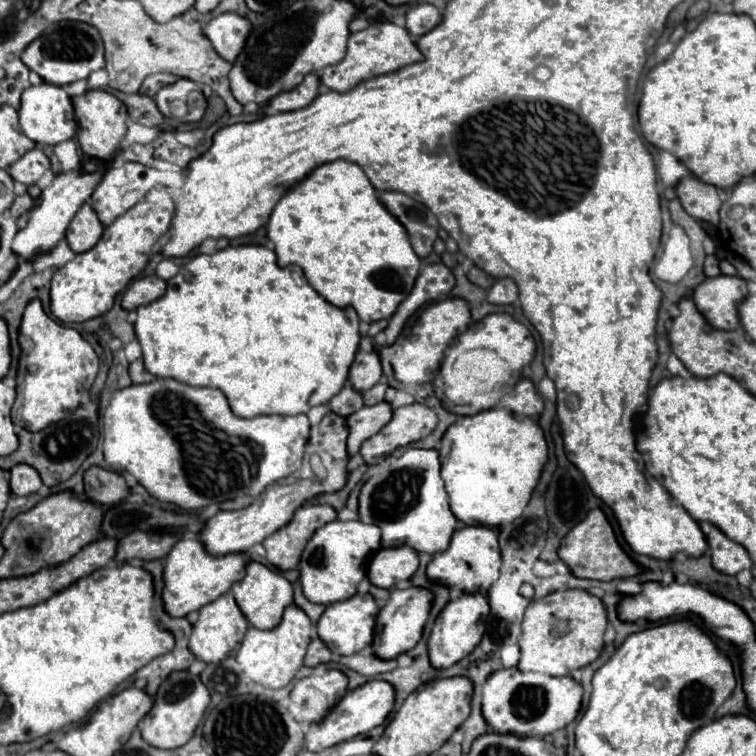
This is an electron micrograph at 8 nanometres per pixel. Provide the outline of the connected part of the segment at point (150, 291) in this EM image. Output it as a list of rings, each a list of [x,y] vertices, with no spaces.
[[[139,277],[125,291],[125,295],[121,299],[121,307],[131,311],[141,305],[149,305],[151,301],[161,297],[161,293],[165,293],[165,281],[161,281],[157,277]]]

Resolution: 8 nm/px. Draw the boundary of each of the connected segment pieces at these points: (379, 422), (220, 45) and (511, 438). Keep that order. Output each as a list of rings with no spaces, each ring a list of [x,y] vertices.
[[[381,401],[373,407],[363,407],[355,413],[351,413],[349,417],[345,417],[345,425],[349,429],[347,433],[347,453],[349,459],[355,457],[359,453],[359,447],[365,439],[369,439],[371,435],[375,435],[381,427],[385,427],[389,423],[391,417],[391,405]]]
[[[225,13],[203,25],[203,35],[213,43],[219,57],[233,63],[241,53],[241,41],[249,33],[249,21],[235,13]]]
[[[495,407],[469,417],[457,417],[457,421],[441,437],[439,461],[451,513],[465,525],[499,527],[517,519],[527,507],[531,493],[539,481],[541,469],[547,463],[547,443],[541,427],[533,419],[515,417],[505,407]]]

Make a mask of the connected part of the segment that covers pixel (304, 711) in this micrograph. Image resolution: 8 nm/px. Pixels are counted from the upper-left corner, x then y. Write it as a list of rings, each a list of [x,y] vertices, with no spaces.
[[[339,669],[325,675],[309,675],[299,679],[289,693],[289,713],[301,723],[321,721],[329,709],[347,693],[347,677]]]

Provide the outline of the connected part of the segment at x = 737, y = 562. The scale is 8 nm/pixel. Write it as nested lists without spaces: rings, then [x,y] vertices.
[[[713,527],[711,533],[707,535],[707,543],[711,549],[713,567],[717,571],[725,575],[737,575],[739,571],[753,567],[749,553],[735,541],[729,541],[717,527]]]

